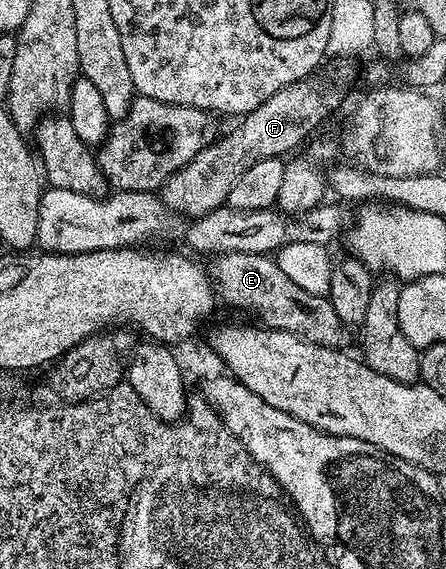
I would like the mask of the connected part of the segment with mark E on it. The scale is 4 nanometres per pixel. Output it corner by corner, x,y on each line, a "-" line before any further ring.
231,252
216,255
210,262
213,263
208,263
207,273
216,297
245,314
254,314
262,327
291,332
304,342
331,350
341,350
348,344
350,327
339,320
328,297
303,292
303,288
283,276
279,264
270,255

